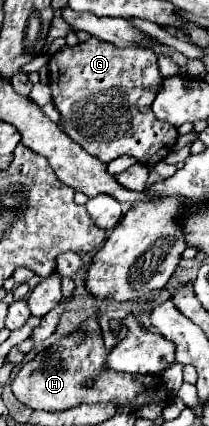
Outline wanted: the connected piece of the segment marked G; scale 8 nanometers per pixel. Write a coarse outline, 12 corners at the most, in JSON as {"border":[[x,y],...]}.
{"border":[[93,36],[49,60],[59,128],[101,162],[153,166],[153,50]]}

